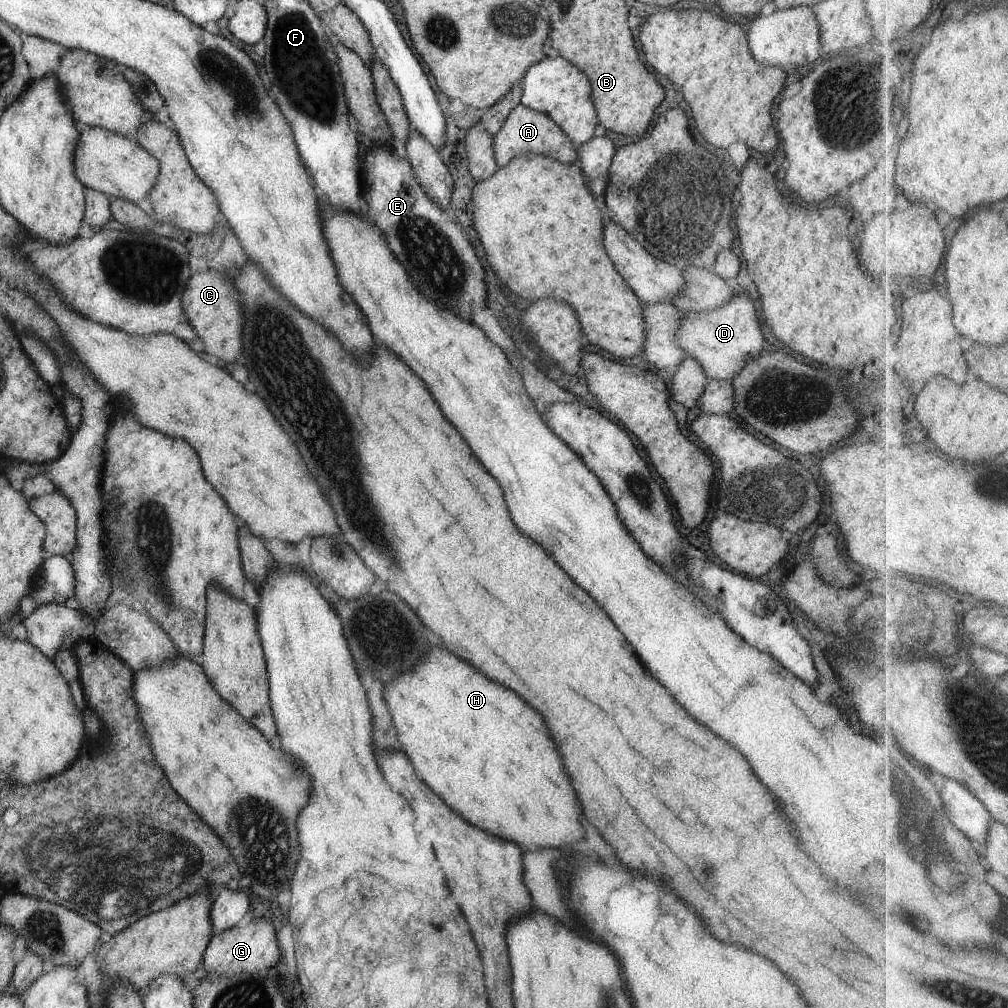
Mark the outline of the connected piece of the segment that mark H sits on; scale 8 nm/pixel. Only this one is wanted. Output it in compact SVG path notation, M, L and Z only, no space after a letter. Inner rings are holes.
M434 646L412 672L386 684L384 700L400 732L402 750L410 758L418 778L466 822L528 850L572 846L584 838L584 826L578 820L582 808L564 772L560 750L544 718L522 702L518 694L494 684L468 662Z

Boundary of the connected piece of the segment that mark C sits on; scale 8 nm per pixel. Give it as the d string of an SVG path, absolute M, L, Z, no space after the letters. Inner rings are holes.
M210 269L191 275L185 284L181 305L190 326L196 336L204 342L204 350L210 356L224 360L226 364L232 364L240 358L243 343L243 312L238 291L222 272Z

